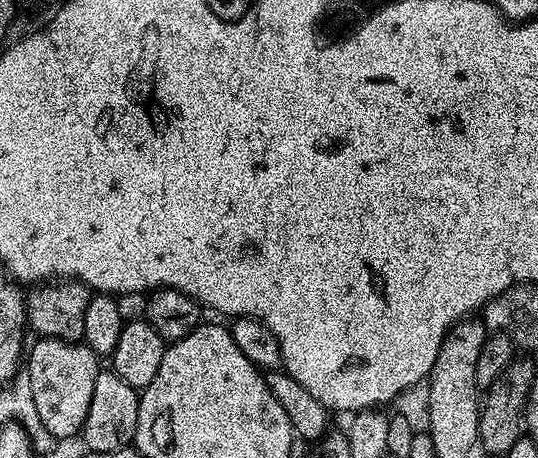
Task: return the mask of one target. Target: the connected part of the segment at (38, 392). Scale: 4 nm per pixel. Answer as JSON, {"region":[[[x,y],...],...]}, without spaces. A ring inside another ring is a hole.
{"region":[[[39,338],[30,343],[29,353],[25,358],[25,371],[29,376],[30,387],[33,390],[33,401],[37,413],[45,428],[56,440],[71,438],[80,433],[85,424],[85,416],[89,416],[89,402],[93,400],[93,384],[97,384],[97,376],[101,369],[100,355],[94,354],[82,341],[62,342],[56,338]]]}

